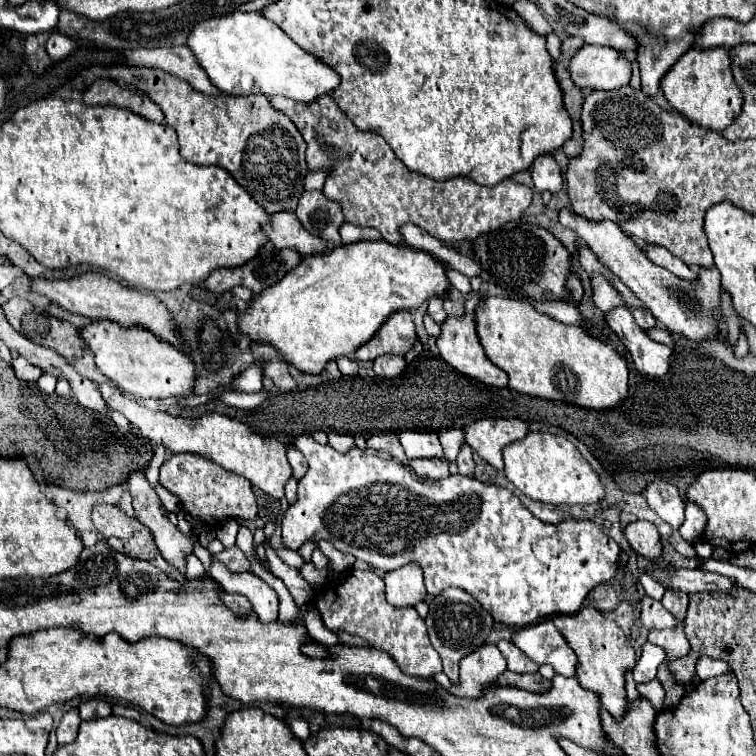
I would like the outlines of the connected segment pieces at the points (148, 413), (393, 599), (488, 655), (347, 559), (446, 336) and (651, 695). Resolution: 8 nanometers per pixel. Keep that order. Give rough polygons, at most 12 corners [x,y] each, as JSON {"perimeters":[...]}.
{"perimeters":[[[102,383],[104,401],[168,453],[194,453],[274,499],[286,447],[240,421],[152,411]],[[414,563],[386,573],[386,599],[414,607],[426,597]],[[484,643],[460,661],[458,697],[477,698],[506,671]],[[318,543],[330,559],[332,569],[342,573],[356,561],[352,555],[342,555],[330,543]],[[474,315],[448,317],[438,343],[458,373],[490,387],[508,375],[486,357]],[[660,681],[638,685],[642,697],[646,697],[654,711],[662,711],[664,689]]]}

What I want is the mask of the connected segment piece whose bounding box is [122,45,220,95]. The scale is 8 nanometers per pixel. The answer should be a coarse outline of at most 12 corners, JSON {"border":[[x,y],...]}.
{"border":[[186,45],[122,51],[128,65],[156,67],[206,95],[216,85]]}

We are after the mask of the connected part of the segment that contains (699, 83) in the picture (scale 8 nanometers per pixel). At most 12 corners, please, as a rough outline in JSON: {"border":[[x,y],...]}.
{"border":[[724,47],[690,49],[664,75],[668,103],[722,133],[744,103]]}

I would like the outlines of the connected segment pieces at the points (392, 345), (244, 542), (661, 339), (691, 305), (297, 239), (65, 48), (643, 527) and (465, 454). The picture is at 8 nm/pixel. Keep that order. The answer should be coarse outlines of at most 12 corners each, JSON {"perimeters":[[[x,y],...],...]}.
{"perimeters":[[[400,311],[354,355],[406,355],[416,339],[410,311]],[[240,527],[236,545],[250,561],[256,559],[252,549],[252,531]],[[660,327],[648,331],[654,341],[676,347],[676,341],[670,333]],[[562,209],[574,229],[666,329],[702,341],[722,289],[716,267],[688,283],[648,261],[616,223]],[[294,213],[272,215],[264,233],[276,249],[302,257],[324,253]],[[58,31],[46,41],[52,61],[62,61],[78,43]],[[636,521],[624,529],[632,549],[646,557],[662,555],[654,523]],[[470,445],[462,447],[456,463],[460,475],[474,475]]]}

